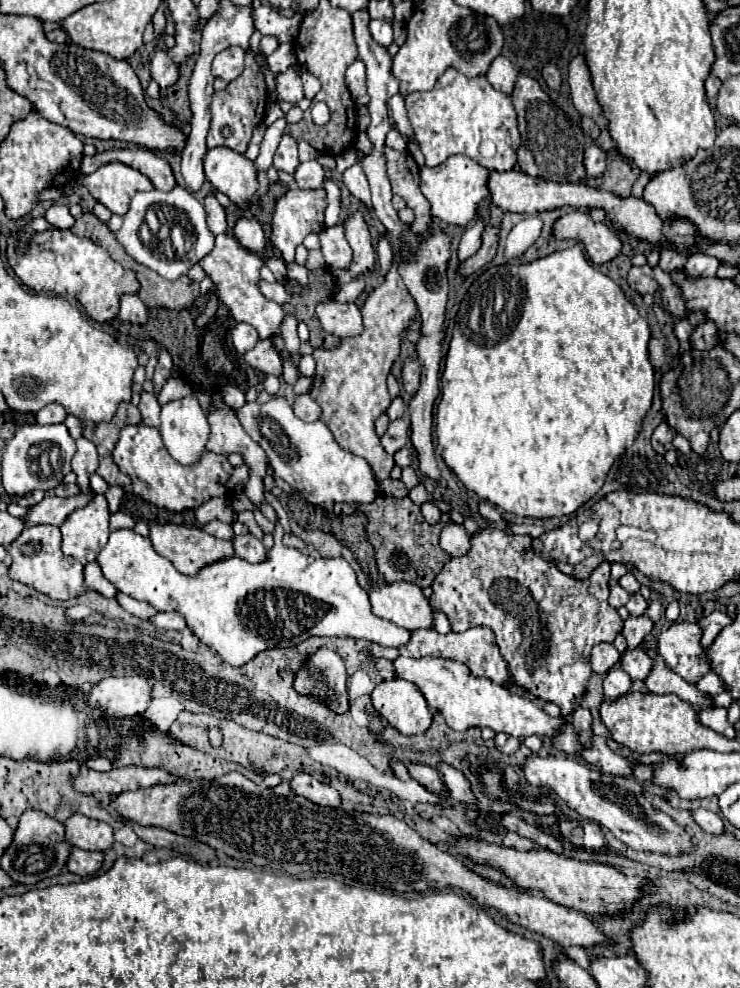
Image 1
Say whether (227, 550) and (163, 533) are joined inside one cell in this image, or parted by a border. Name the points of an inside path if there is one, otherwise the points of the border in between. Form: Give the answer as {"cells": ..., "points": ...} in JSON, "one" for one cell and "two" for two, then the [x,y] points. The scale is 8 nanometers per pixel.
{"cells":"one","points":[[195,551]]}

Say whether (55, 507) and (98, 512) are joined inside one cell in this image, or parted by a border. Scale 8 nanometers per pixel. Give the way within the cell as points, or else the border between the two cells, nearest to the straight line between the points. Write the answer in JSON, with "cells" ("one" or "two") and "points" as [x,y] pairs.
{"cells":"two","points":[[60,527],[69,514],[72,514],[77,508],[86,506],[96,495]]}

